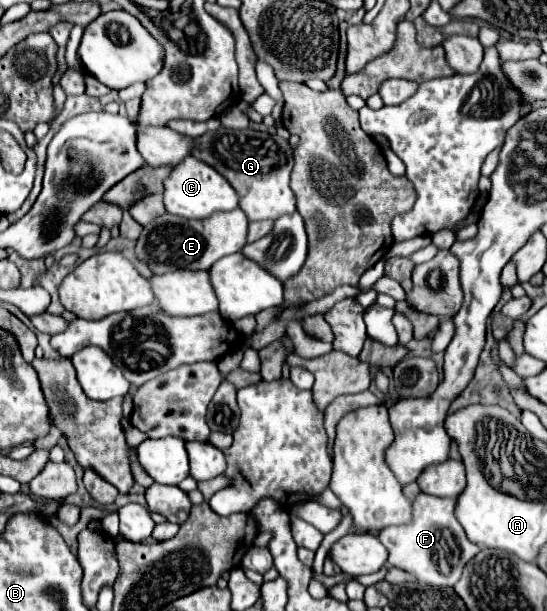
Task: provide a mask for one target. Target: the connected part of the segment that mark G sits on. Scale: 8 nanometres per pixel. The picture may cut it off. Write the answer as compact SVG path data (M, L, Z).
M218 128L216 132L206 132L194 140L192 156L216 168L240 194L240 208L246 212L248 220L268 220L292 214L296 210L296 198L288 186L290 172L294 166L292 146L286 140L274 138L268 132L256 130L230 130Z

